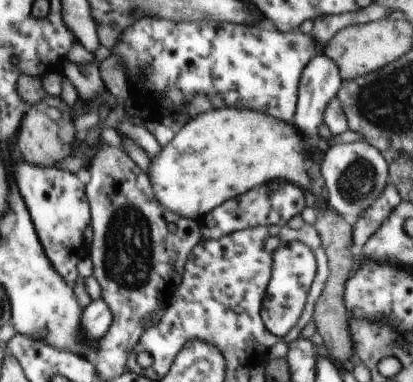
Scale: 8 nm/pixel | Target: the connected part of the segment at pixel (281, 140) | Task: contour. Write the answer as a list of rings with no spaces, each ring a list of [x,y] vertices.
[[[222,107],[213,108],[196,115],[194,120],[184,123],[184,128],[176,138],[165,147],[155,160],[151,160],[150,177],[155,197],[168,211],[199,220],[206,213],[213,211],[223,202],[248,192],[251,188],[261,187],[270,180],[288,180],[300,186],[302,190],[311,191],[308,169],[312,163],[307,142],[301,132],[292,124],[275,119],[265,112],[247,108]]]

